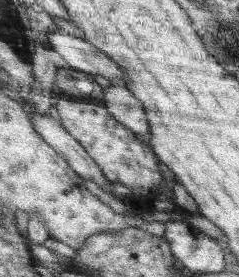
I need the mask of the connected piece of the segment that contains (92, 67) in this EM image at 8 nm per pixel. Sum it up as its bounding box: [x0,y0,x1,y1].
[45,29,127,84]

